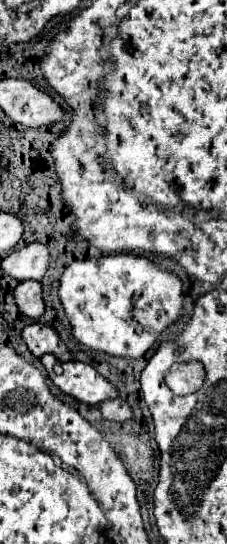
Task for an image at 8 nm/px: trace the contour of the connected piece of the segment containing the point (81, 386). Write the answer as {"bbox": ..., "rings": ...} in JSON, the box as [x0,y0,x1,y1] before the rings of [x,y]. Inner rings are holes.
{"bbox":[40,354,118,406],"rings":[[[46,354],[40,358],[40,362],[44,364],[54,386],[60,392],[64,392],[66,396],[72,396],[72,398],[86,402],[86,404],[92,404],[92,406],[100,404],[108,398],[118,396],[116,388],[106,378],[102,378],[90,364],[70,360],[70,362],[62,364],[62,374],[56,374],[54,370],[48,370],[48,356]]]}

